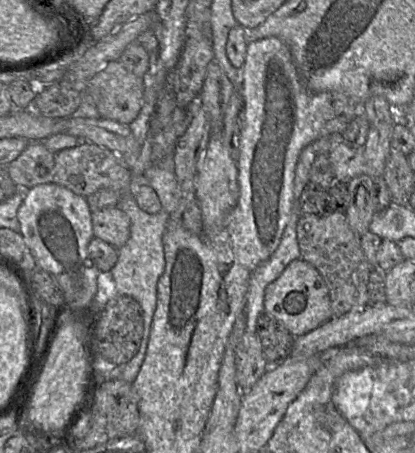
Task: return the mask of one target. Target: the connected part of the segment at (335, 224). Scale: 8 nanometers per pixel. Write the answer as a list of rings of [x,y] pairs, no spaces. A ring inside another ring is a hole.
[[[346,213],[326,216],[301,214],[297,223],[301,258],[311,263],[324,278],[330,293],[333,317],[368,303],[368,281],[372,266],[361,248],[360,237],[350,227]]]

